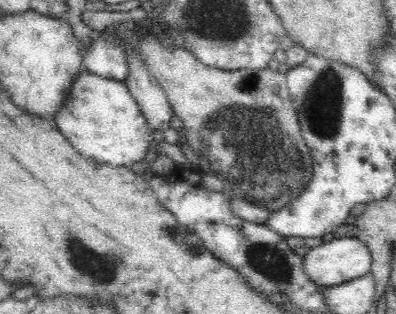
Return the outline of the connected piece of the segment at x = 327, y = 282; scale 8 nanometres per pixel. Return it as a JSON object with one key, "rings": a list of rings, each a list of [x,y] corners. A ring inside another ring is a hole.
{"rings":[[[356,237],[335,238],[315,246],[303,258],[303,271],[317,286],[332,287],[371,272],[369,247]]]}

